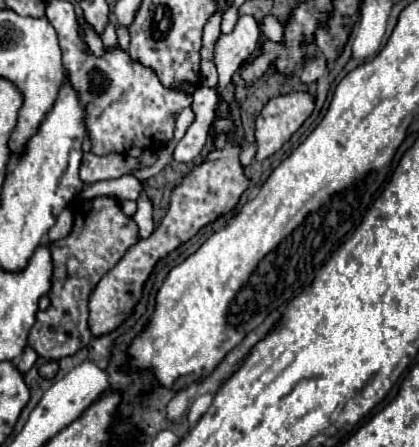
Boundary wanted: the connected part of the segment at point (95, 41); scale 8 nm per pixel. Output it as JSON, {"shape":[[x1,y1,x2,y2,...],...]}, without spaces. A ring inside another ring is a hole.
{"shape":[[85,24,85,38,87,38,87,44,89,44,89,50,95,54,95,56,103,56,105,52,103,52,103,42,101,42,101,38]]}

